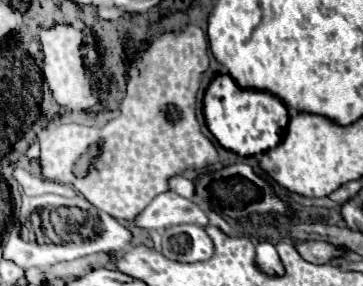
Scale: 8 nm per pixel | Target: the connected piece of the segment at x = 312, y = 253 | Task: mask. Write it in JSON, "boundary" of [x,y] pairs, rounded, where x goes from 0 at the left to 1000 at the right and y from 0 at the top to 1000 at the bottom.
{"boundary":[[[832,839],[832,846],[810,846],[810,867],[821,874],[821,888],[860,916],[860,923],[898,923],[909,909],[920,909],[926,895],[942,895],[942,881],[904,853],[904,846],[876,846],[876,839]]]}

